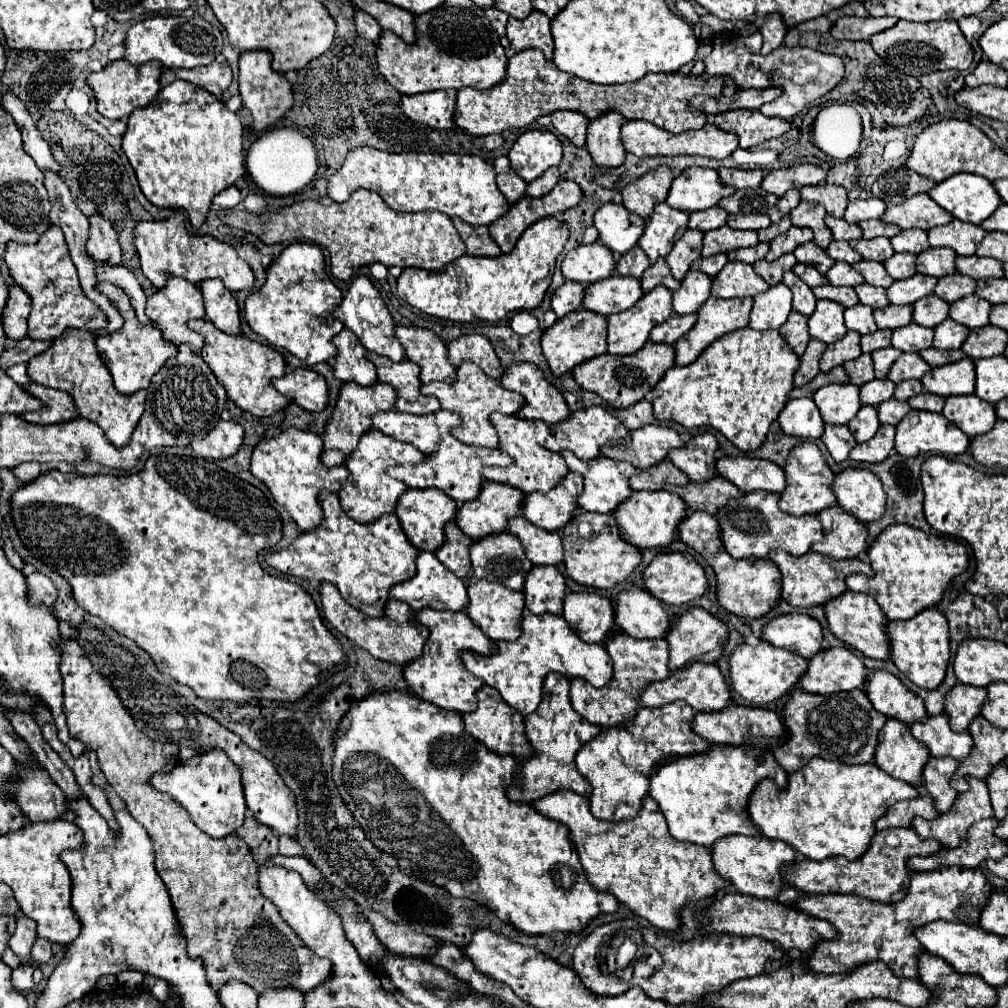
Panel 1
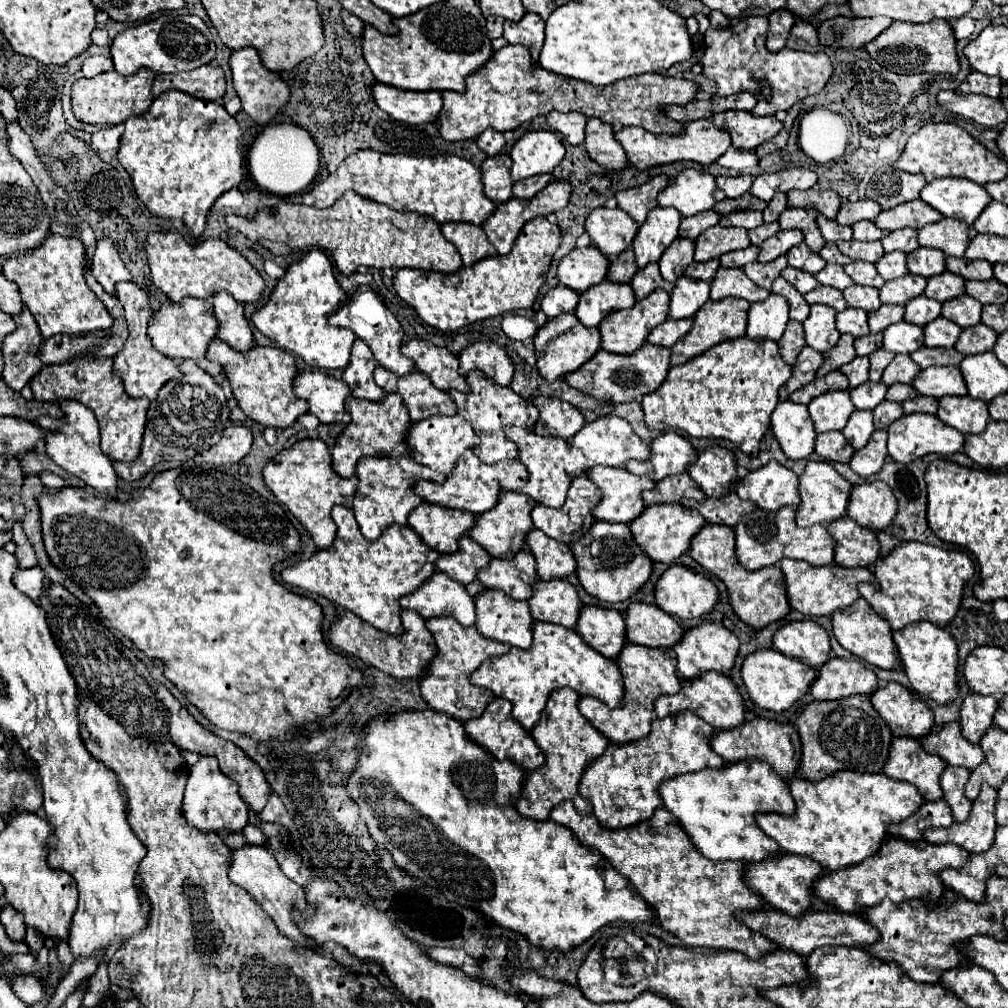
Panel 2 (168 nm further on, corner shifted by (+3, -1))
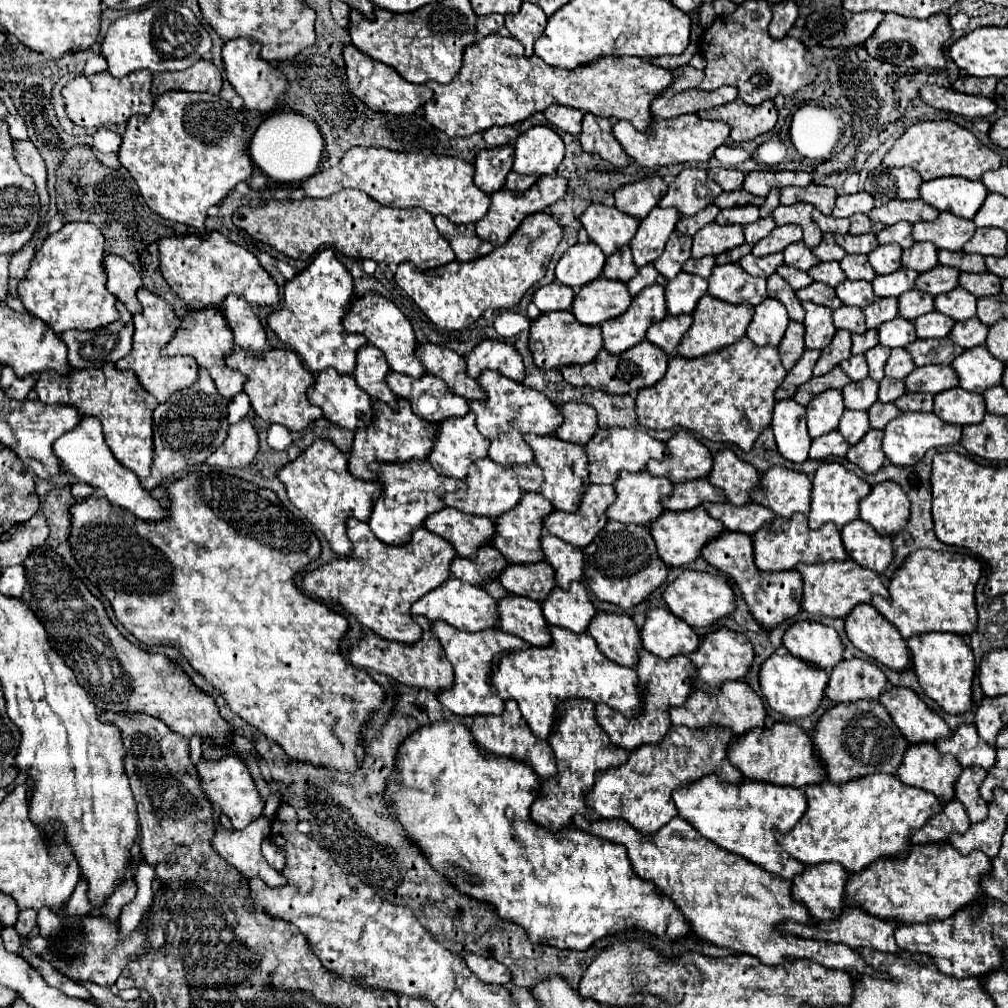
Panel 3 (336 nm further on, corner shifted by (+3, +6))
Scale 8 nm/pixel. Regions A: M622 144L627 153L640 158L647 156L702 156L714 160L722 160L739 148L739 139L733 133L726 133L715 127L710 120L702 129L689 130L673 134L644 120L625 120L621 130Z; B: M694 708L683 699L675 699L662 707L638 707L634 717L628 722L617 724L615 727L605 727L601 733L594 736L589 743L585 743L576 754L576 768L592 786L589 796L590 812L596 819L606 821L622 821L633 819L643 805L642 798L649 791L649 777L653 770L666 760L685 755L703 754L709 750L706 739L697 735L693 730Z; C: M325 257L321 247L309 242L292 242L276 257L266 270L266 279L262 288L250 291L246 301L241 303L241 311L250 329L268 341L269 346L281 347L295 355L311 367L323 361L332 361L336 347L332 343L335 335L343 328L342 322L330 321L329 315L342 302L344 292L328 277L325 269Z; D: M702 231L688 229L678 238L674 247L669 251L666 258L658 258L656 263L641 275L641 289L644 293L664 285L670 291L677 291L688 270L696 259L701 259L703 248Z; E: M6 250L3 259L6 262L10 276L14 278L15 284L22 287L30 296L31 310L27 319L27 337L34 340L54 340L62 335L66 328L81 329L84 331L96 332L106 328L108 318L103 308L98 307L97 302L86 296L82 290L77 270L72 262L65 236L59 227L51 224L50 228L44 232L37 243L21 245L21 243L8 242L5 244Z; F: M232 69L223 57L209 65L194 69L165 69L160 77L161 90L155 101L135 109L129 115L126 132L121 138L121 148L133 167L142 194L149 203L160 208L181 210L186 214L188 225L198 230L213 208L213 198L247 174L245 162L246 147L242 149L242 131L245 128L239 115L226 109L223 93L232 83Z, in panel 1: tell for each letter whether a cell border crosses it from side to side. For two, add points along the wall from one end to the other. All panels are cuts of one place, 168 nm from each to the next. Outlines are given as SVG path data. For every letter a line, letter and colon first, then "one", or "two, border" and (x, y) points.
A: one
B: one
C: one
D: two, border (665, 258), (670, 273), (680, 282)
E: one
F: two, border (161, 87), (176, 79), (183, 79), (200, 86), (221, 99)

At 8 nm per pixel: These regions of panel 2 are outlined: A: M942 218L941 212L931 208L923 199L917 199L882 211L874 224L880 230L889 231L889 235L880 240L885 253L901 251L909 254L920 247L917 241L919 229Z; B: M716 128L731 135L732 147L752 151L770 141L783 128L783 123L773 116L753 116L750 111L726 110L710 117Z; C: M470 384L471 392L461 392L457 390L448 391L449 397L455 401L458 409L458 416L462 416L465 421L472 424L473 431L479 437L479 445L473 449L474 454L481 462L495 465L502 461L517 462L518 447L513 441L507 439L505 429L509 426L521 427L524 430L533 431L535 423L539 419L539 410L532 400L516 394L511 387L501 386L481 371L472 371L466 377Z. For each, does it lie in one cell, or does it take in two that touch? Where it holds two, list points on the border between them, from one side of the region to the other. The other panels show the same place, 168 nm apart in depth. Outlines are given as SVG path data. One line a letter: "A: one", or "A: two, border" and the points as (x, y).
A: two, border (917, 231), (905, 226), (889, 232)
B: one
C: one

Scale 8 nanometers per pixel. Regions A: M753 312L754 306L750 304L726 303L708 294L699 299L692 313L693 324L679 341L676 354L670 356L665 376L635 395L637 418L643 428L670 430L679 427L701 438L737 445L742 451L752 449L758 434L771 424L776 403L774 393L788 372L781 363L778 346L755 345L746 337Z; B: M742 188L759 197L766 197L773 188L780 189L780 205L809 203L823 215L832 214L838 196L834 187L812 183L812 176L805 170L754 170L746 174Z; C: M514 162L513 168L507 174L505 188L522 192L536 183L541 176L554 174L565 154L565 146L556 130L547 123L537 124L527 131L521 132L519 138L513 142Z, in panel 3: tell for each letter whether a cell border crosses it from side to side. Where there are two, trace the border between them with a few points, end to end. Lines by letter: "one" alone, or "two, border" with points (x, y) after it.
A: two, border (745, 336), (743, 335), (735, 342), (697, 357), (684, 357), (676, 354)
B: two, border (811, 183), (805, 186), (790, 185), (780, 189)
C: two, border (512, 170), (520, 174), (539, 176)

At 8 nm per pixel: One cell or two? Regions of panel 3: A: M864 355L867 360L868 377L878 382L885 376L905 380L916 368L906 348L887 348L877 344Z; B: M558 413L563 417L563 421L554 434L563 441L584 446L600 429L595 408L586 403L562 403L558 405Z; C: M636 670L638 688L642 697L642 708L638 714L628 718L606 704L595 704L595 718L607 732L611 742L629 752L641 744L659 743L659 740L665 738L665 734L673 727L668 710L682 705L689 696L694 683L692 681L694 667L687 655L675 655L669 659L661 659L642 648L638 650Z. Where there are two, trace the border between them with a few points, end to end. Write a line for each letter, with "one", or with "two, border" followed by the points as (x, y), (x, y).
A: two, border (890, 348), (883, 367), (883, 372), (886, 375)
B: one
C: one

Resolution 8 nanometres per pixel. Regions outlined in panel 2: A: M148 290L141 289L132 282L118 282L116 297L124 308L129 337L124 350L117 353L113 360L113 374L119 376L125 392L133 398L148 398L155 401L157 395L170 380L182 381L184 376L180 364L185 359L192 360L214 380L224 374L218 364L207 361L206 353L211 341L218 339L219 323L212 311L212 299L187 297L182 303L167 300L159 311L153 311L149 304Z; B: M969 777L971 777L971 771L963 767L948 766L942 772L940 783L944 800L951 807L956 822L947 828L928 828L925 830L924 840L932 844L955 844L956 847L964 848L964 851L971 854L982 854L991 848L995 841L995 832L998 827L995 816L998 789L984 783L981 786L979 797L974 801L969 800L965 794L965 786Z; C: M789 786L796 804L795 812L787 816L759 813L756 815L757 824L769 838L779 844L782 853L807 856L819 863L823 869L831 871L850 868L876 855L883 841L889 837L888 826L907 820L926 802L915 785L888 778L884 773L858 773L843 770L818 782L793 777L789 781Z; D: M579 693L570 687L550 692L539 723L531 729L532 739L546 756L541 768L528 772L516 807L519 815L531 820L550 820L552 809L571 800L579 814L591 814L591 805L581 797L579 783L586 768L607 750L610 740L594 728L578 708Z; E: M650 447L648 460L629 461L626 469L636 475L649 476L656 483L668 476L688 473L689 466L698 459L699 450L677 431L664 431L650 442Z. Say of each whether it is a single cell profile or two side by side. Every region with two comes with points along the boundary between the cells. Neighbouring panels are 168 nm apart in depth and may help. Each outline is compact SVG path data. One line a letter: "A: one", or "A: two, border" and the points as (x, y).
A: two, border (154, 312), (147, 326), (147, 334), (153, 347), (163, 355), (182, 360)
B: two, border (972, 801), (967, 818), (959, 822), (956, 821)
C: one
D: one
E: one

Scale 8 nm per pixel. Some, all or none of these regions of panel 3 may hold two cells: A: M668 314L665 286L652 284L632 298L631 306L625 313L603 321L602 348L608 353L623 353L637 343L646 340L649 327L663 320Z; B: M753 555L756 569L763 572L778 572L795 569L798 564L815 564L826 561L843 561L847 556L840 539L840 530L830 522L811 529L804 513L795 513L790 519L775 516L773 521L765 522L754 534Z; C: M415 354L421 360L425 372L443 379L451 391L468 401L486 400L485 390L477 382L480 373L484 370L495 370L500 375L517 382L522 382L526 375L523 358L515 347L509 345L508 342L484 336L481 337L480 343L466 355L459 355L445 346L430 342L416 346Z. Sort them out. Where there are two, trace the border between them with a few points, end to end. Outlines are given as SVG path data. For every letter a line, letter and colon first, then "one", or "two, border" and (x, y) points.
A: one
B: one
C: two, border (465, 355), (465, 371), (476, 379)

